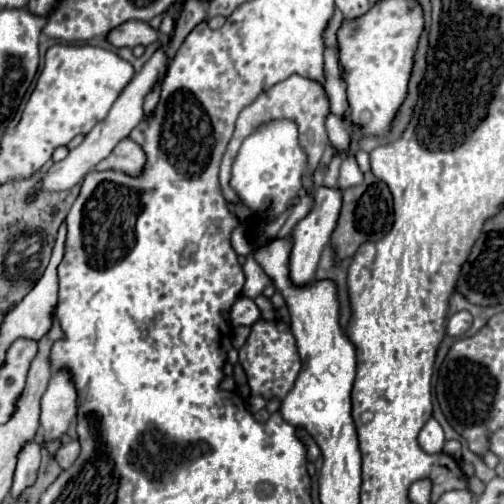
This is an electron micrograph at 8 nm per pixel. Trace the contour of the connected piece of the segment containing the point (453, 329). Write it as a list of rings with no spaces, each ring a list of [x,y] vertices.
[[[462,310],[462,312],[456,312],[456,314],[448,320],[446,334],[458,338],[458,336],[462,336],[470,326],[472,326],[472,314],[470,314],[468,310]]]

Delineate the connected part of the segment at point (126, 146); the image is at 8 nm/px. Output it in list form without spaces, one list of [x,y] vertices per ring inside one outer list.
[[[124,138],[116,144],[108,158],[96,164],[96,170],[120,170],[124,174],[136,176],[140,174],[140,170],[144,170],[144,162],[144,150],[140,150],[140,146],[130,138]]]

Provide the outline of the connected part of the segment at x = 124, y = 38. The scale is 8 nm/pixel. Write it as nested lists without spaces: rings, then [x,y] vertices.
[[[128,20],[128,22],[124,22],[122,26],[118,26],[116,30],[112,30],[110,36],[108,36],[108,40],[110,40],[116,48],[122,48],[122,46],[134,48],[134,46],[138,46],[138,44],[148,46],[148,44],[156,42],[158,38],[160,38],[158,30],[154,30],[150,24],[140,22],[140,20]]]

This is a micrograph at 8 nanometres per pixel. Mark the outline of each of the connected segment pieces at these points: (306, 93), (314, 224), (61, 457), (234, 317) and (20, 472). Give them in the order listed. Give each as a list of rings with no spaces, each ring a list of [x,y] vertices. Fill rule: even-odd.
[[[292,74],[288,76],[284,82],[278,82],[276,86],[268,88],[266,92],[262,92],[250,106],[246,106],[238,120],[236,120],[236,128],[234,128],[234,136],[232,140],[228,142],[226,146],[226,152],[224,152],[224,158],[222,158],[222,164],[220,164],[220,186],[222,186],[222,194],[226,200],[238,200],[236,192],[230,188],[228,180],[230,180],[230,168],[232,168],[232,162],[236,158],[236,152],[242,144],[242,140],[246,136],[250,136],[260,124],[268,122],[268,120],[276,120],[276,118],[292,118],[298,122],[298,130],[300,130],[300,144],[304,146],[306,154],[308,154],[308,168],[310,172],[314,172],[320,164],[320,158],[324,154],[324,148],[328,144],[328,134],[326,134],[326,118],[330,114],[330,100],[328,100],[328,94],[324,90],[324,86],[316,80],[310,80],[310,78],[304,78],[304,76],[298,76],[298,74]]]
[[[320,186],[314,192],[314,208],[312,212],[298,222],[298,226],[292,232],[292,248],[290,248],[290,280],[294,286],[308,286],[314,280],[316,266],[320,260],[322,248],[330,242],[330,234],[336,226],[336,218],[340,212],[340,202],[342,202],[342,192],[338,188],[324,188]]]
[[[72,440],[72,442],[68,442],[68,444],[62,444],[62,446],[54,452],[54,458],[56,458],[56,462],[60,464],[60,468],[66,470],[66,468],[78,458],[78,454],[80,454],[80,444],[78,444],[76,440]]]
[[[240,296],[240,298],[234,302],[232,312],[230,312],[232,326],[240,326],[240,324],[252,326],[258,318],[260,318],[260,310],[258,310],[258,306],[256,306],[256,302],[254,302],[252,298]]]
[[[30,442],[30,444],[24,446],[24,450],[18,456],[14,484],[12,484],[12,490],[10,490],[14,500],[18,500],[20,494],[36,482],[38,470],[40,470],[40,446],[36,442]]]

